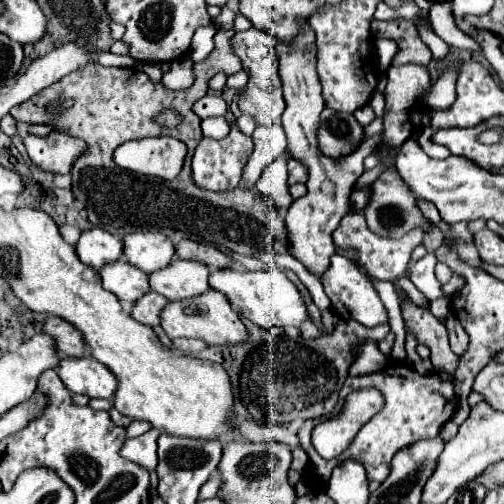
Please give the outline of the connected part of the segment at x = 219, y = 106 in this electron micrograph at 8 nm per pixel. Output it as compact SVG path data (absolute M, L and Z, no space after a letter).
M206 94L202 100L198 100L194 104L194 112L204 120L204 118L210 118L210 116L226 116L226 102L220 98L220 96L210 96Z

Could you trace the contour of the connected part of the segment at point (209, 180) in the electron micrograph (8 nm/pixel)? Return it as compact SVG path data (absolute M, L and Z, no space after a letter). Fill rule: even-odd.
M234 121L230 125L230 134L222 140L212 140L212 138L202 138L196 152L194 152L194 158L192 158L192 176L194 176L194 182L204 188L204 190L214 190L214 192L228 192L228 190L234 190L240 180L242 180L242 164L246 164L250 152L252 152L254 144L252 144L252 138L244 136L238 128L236 128L236 122Z

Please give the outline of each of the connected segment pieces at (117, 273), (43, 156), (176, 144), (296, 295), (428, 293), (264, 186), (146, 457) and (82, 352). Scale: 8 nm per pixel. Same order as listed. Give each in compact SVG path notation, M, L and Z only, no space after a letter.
M118 260L100 270L102 284L108 292L116 294L120 302L138 302L146 292L150 292L148 274L132 264Z
M26 132L20 136L24 138L30 160L38 168L54 174L68 174L74 160L86 150L86 144L82 140L60 132L50 132L44 138L36 138Z
M170 136L124 142L114 152L114 162L120 168L144 176L156 176L162 180L176 178L182 170L184 158L186 146Z
M232 268L212 270L210 286L214 290L220 290L222 294L226 294L232 308L240 316L248 318L250 322L254 322L256 326L262 326L262 328L286 328L286 326L300 328L302 322L306 322L310 318L300 290L278 268L270 268L270 270L262 270L262 272L244 272L244 274L238 270L232 270Z
M426 254L422 260L412 262L410 268L408 268L410 280L416 284L416 288L418 288L430 302L436 300L436 298L440 298L440 296L444 296L442 290L440 290L440 282L438 282L436 276L434 276L434 266L436 266L434 254Z
M286 156L270 162L264 168L264 174L260 182L256 184L256 190L270 196L278 208L290 206L290 192L288 192L288 178L286 178Z
M156 428L148 430L146 434L138 436L138 438L130 438L122 444L120 452L126 460L144 466L146 470L154 470L156 468L156 440L158 440L160 432Z
M52 316L44 322L44 332L50 334L56 340L58 352L72 356L72 358L84 358L88 356L86 344L82 340L82 334L78 334L78 328L74 324L68 324L60 316Z

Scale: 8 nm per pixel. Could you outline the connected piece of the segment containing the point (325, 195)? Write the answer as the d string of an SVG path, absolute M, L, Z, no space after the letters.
M306 26L292 46L296 50L280 58L280 76L284 82L284 98L286 98L282 128L288 136L288 154L308 168L308 182L306 182L308 194L292 202L292 206L286 212L286 226L288 226L292 256L300 260L310 272L322 276L330 266L330 256L334 254L332 232L340 224L342 216L350 212L352 186L364 172L362 168L364 158L372 154L376 144L382 142L382 132L364 140L358 152L352 154L350 158L344 158L340 162L326 158L318 148L318 120L320 112L324 110L324 100L320 94L320 80L316 74L316 48L314 48L312 28Z

